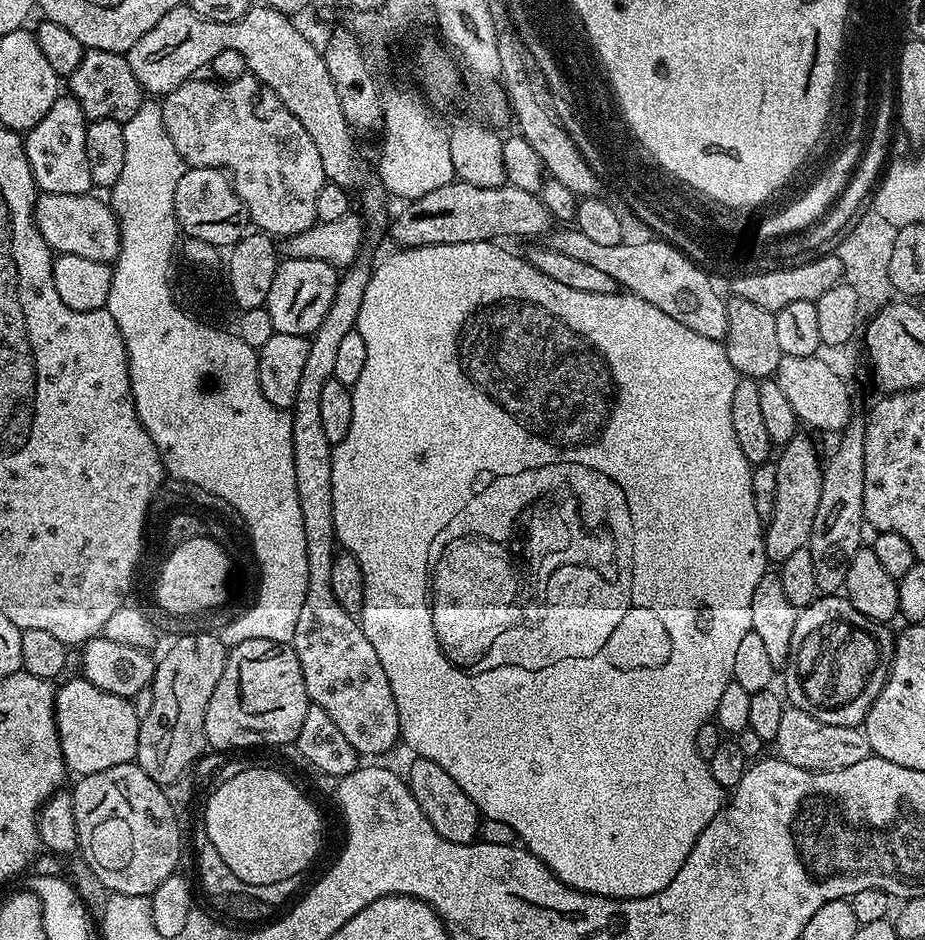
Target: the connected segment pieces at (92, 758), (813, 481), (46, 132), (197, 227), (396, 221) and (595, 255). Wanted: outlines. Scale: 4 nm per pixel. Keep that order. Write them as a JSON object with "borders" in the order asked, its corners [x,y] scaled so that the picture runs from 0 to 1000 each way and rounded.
{"borders":[[[[74,722],[68,724],[69,729],[64,729],[61,737],[61,776],[65,782],[70,814],[77,820],[79,817],[86,826],[96,826],[119,819],[119,815],[144,812],[149,798],[154,765],[147,759],[146,748],[115,734],[106,734],[106,730],[102,730],[96,723]]],[[[863,462],[855,470],[842,478],[837,489],[841,504],[837,547],[829,554],[826,567],[826,584],[831,597],[841,602],[858,585],[874,582],[874,573],[880,560],[880,547],[884,547],[884,536],[889,524],[890,497],[889,485],[882,482],[882,477],[869,465]]],[[[66,100],[50,117],[45,130],[34,136],[25,146],[26,159],[35,188],[43,204],[54,206],[96,206],[102,197],[97,177],[93,177],[93,138],[95,132],[89,113],[76,100]]],[[[200,178],[188,202],[188,228],[200,252],[227,257],[235,266],[250,265],[270,243],[262,211],[257,211],[245,182],[236,179]]],[[[490,194],[456,206],[438,221],[441,222],[429,230],[427,227],[422,238],[422,255],[424,251],[425,257],[432,264],[526,255],[541,257],[544,256],[544,251],[584,253],[599,238],[597,229],[590,223],[590,219],[586,219],[581,205],[560,202],[547,194],[537,200]]],[[[605,240],[591,252],[590,260],[591,263],[613,270],[616,274],[644,284],[676,312],[703,321],[703,326],[711,326],[716,334],[724,334],[729,343],[746,347],[750,355],[759,355],[759,360],[776,363],[782,363],[786,359],[787,330],[784,316],[781,317],[774,312],[769,296],[764,294],[766,290],[760,284],[746,273],[738,272],[721,255],[703,253],[690,262],[681,262],[674,257],[654,262],[641,257],[622,240]]]]}

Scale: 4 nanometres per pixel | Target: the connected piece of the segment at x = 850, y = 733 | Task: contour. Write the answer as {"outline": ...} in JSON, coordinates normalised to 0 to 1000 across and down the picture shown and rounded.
{"outline":[[[855,751],[848,754],[837,795],[838,803],[854,811],[854,815],[867,815],[867,819],[881,821],[915,819],[915,815],[924,815],[932,811],[932,806],[943,803],[943,795],[941,789],[936,789],[933,773],[897,772],[897,768],[884,768],[884,764],[876,764],[871,755],[863,755]]]}

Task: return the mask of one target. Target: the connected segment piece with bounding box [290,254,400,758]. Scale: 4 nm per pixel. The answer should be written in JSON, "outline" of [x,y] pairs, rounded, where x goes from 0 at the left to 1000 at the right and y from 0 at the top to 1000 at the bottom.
{"outline":[[[390,270],[364,297],[361,321],[352,330],[348,347],[338,353],[333,363],[331,389],[322,406],[320,427],[316,429],[316,469],[318,470],[318,509],[322,517],[322,538],[326,538],[326,560],[331,564],[331,594],[333,595],[333,622],[326,649],[318,669],[315,687],[322,696],[322,709],[326,709],[326,721],[331,726],[331,738],[336,748],[348,751],[357,765],[370,777],[378,794],[390,805],[411,806],[432,787],[430,751],[426,747],[426,734],[422,734],[422,721],[409,704],[400,679],[396,679],[386,656],[374,653],[361,636],[357,624],[357,602],[364,578],[361,564],[361,530],[359,529],[359,479],[361,473],[348,457],[348,411],[359,403],[361,384],[368,365],[385,348],[387,330],[391,330],[391,313],[402,295],[403,278]]]}

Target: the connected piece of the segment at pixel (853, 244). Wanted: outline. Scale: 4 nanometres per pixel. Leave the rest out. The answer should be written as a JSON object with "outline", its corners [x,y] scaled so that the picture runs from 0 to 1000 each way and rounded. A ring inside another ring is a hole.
{"outline":[[[946,223],[935,224],[905,259],[904,271],[911,281],[912,298],[928,316],[928,334],[932,340],[957,327],[964,315],[961,300],[963,267],[970,253],[970,244]]]}

